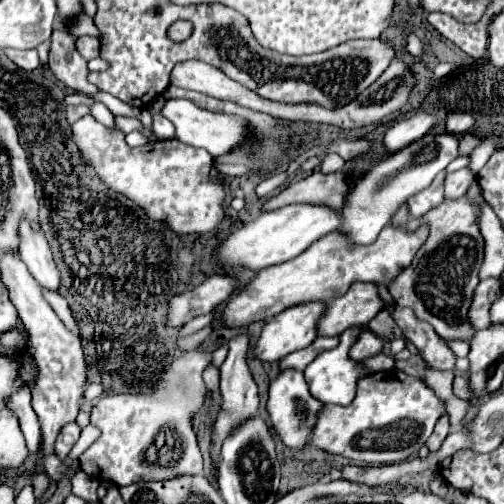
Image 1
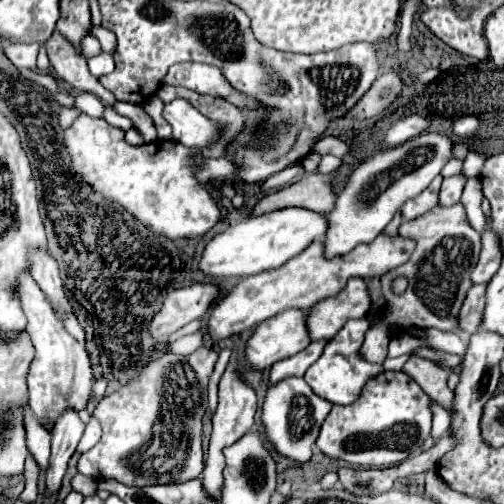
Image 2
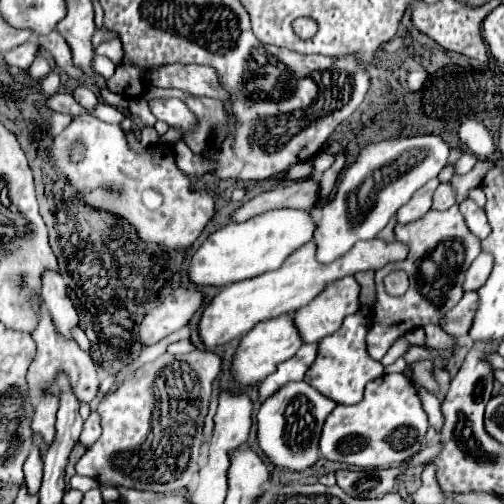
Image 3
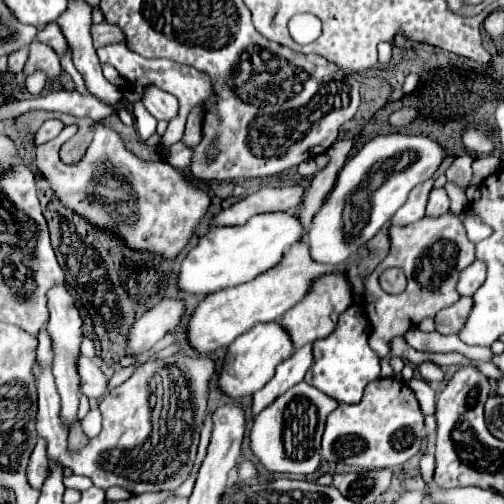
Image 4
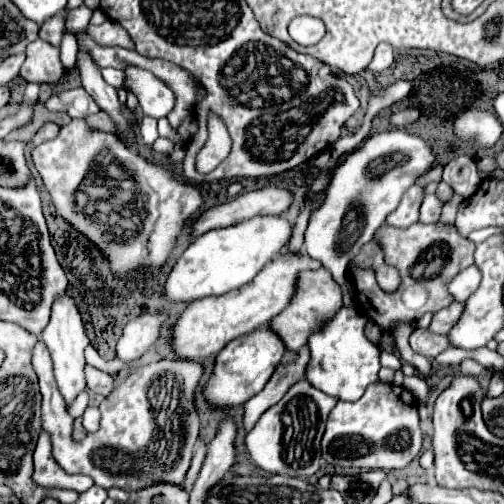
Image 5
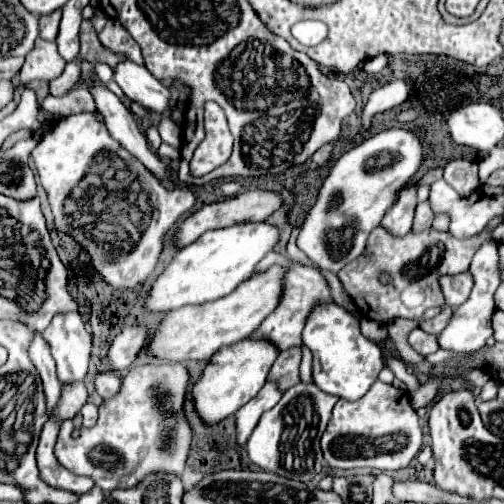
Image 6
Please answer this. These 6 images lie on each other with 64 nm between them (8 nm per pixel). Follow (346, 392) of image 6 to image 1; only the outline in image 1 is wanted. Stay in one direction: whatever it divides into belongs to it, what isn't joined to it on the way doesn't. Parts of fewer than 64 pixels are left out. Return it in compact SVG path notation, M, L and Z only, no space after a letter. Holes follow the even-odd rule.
M348 328L346 332L342 332L340 336L340 344L338 348L334 350L328 350L328 352L322 352L320 356L316 356L304 370L304 376L306 376L306 382L308 382L308 388L310 388L310 394L322 402L322 404L338 404L338 406L346 406L348 402L354 400L354 394L356 394L356 382L358 378L366 376L368 372L362 370L354 360L348 358L348 348L356 342L360 334L360 328Z

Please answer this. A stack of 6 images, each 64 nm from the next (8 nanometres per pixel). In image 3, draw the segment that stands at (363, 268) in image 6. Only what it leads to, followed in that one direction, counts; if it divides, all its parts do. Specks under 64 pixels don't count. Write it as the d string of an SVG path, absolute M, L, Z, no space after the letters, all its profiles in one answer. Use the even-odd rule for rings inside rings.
M452 206L444 212L430 210L420 220L398 224L394 232L400 242L406 242L410 246L410 252L404 262L388 264L380 272L376 272L378 302L374 306L372 328L368 330L368 336L366 336L366 348L370 358L374 360L382 360L382 356L388 352L392 342L398 336L406 334L408 330L426 326L426 324L442 324L446 312L452 310L460 302L464 294L466 270L482 250L480 240L474 234L470 234L458 206ZM394 270L404 270L410 278L408 292L398 298L386 294L382 284L384 278Z

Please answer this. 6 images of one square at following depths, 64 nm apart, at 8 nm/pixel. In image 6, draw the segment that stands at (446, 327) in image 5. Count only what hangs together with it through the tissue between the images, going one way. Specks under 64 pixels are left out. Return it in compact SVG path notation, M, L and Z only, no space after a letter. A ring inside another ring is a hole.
M444 306L444 308L440 310L440 314L438 314L438 316L434 316L432 320L428 320L428 322L420 322L420 328L422 328L422 330L426 330L428 334L436 334L436 336L438 336L438 334L446 328L446 324L450 322L452 314L454 314L454 308Z

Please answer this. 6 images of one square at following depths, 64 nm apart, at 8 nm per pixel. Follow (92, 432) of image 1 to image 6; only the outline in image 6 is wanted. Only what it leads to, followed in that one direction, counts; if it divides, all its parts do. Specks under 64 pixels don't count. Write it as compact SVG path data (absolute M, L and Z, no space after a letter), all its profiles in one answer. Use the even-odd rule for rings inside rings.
M86 404L82 408L82 416L84 416L84 426L92 428L96 424L96 420L98 420L98 408L94 404Z

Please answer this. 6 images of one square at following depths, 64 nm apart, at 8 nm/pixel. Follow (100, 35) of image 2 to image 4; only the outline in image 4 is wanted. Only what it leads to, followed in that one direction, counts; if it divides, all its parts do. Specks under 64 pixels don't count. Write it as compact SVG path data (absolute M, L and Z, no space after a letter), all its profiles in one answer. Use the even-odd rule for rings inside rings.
M126 44L102 46L102 48L96 50L96 53L98 58L100 58L100 62L112 64L112 66L114 66L122 76L126 76L132 84L138 84L138 86L148 86L148 84L152 84L152 86L158 86L160 90L166 90L166 92L178 96L178 100L180 100L180 116L176 116L176 120L170 120L170 124L168 124L164 136L160 138L160 144L158 144L160 150L168 150L172 144L180 142L180 140L182 140L182 134L184 134L186 116L188 116L188 112L192 110L192 106L196 106L198 102L204 102L204 100L208 100L208 98L214 96L214 92L212 92L212 90L214 90L214 88L212 88L212 80L208 78L208 74L206 74L206 72L200 72L200 70L196 70L196 68L192 68L192 66L184 66L184 64L170 62L170 60L164 60L164 58L160 58L160 60L142 58L142 56L130 52L130 50L126 48Z

